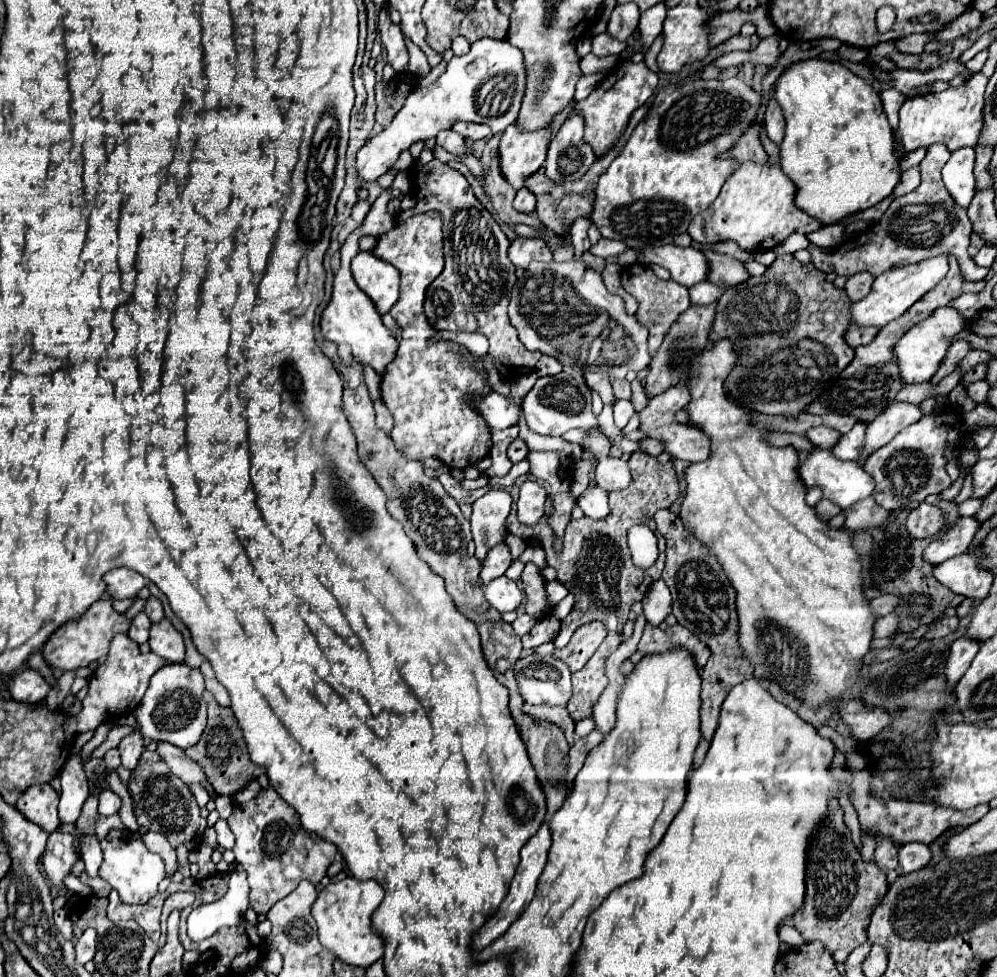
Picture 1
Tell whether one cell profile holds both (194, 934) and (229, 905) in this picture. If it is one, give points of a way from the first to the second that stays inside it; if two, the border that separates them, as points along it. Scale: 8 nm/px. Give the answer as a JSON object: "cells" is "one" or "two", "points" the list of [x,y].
{"cells":"one","points":[[211,916]]}

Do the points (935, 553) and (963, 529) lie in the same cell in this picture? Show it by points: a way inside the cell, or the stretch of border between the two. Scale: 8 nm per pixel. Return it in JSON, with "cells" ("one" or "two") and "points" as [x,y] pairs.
{"cells":"one","points":[[959,543]]}

